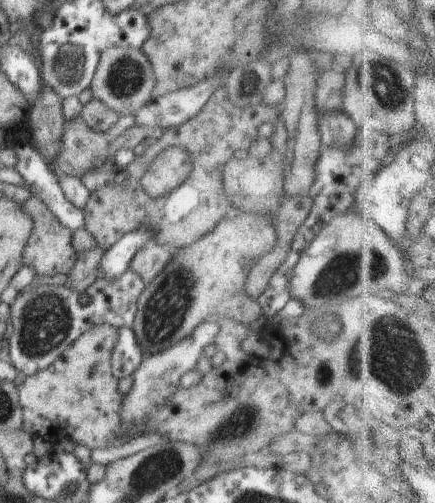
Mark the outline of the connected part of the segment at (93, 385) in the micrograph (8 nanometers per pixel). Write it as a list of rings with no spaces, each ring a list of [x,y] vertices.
[[[97,324],[89,330],[85,330],[80,334],[79,338],[59,355],[59,358],[48,366],[45,370],[34,374],[33,376],[22,376],[17,379],[17,395],[19,397],[19,406],[21,406],[21,414],[23,414],[23,422],[21,422],[21,430],[30,434],[33,438],[41,436],[46,440],[59,436],[69,436],[72,441],[83,444],[89,450],[95,448],[109,448],[111,442],[115,442],[121,434],[125,434],[125,430],[129,430],[127,426],[123,426],[121,420],[121,402],[123,394],[119,392],[117,384],[112,375],[112,356],[115,350],[115,344],[119,340],[119,330],[111,324]]]

